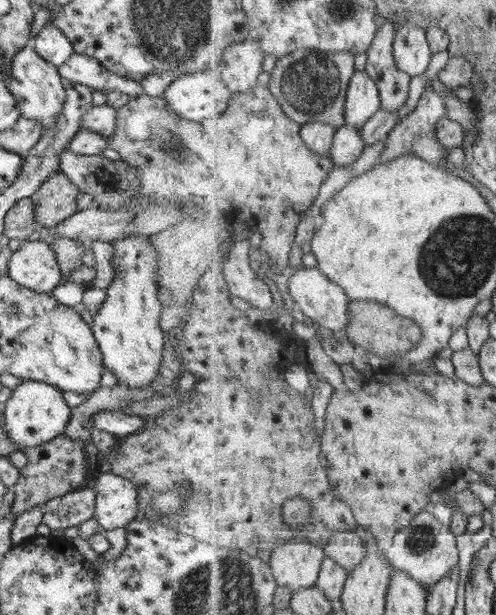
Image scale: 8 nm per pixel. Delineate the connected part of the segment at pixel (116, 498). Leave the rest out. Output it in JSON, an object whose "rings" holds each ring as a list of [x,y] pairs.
{"rings":[[[102,473],[94,481],[95,505],[93,519],[105,530],[128,526],[130,520],[137,518],[137,492],[136,487],[125,478],[115,474]]]}

